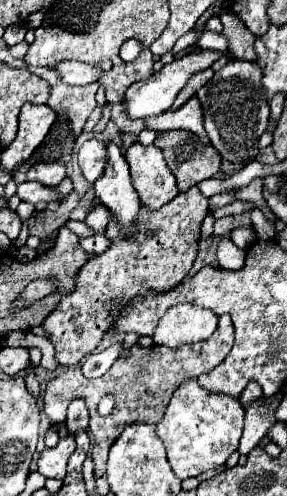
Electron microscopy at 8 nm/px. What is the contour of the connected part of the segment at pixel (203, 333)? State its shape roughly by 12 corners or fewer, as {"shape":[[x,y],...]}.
{"shape":[[193,304],[161,318],[153,342],[177,348],[205,340],[219,318]]}

